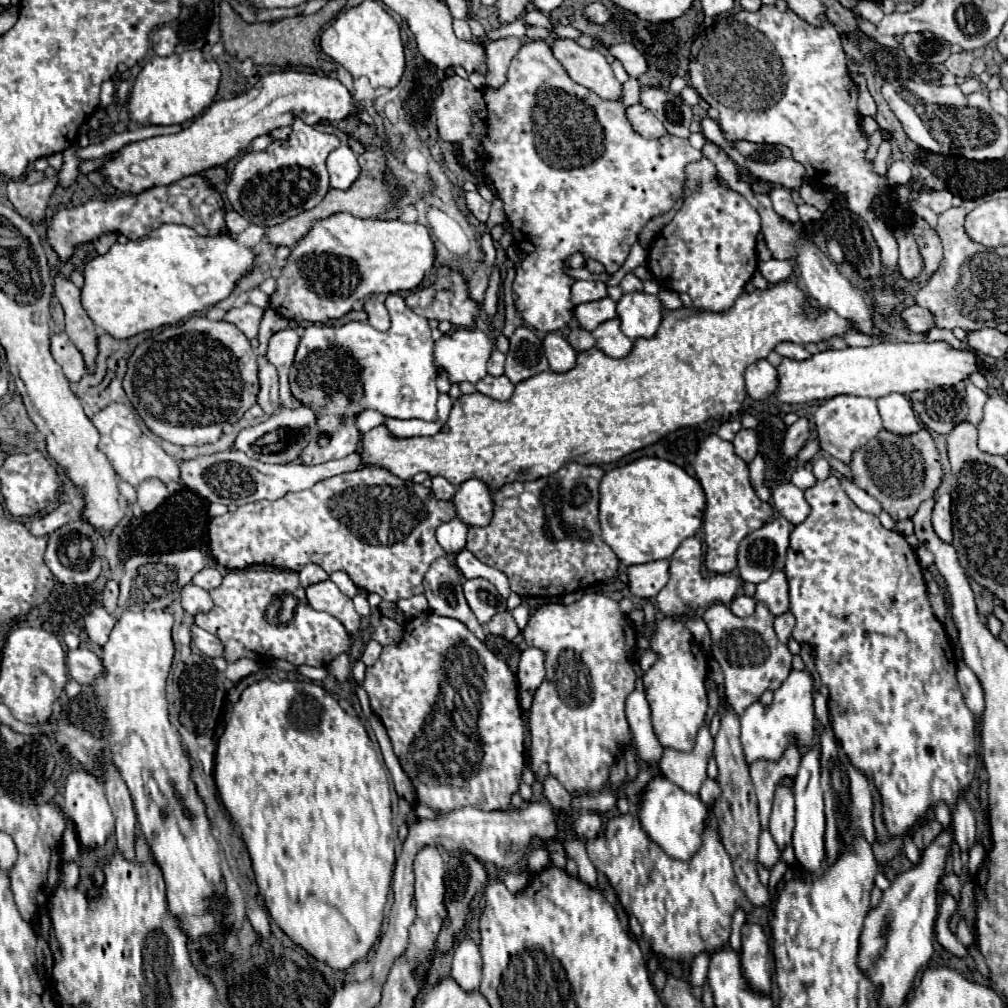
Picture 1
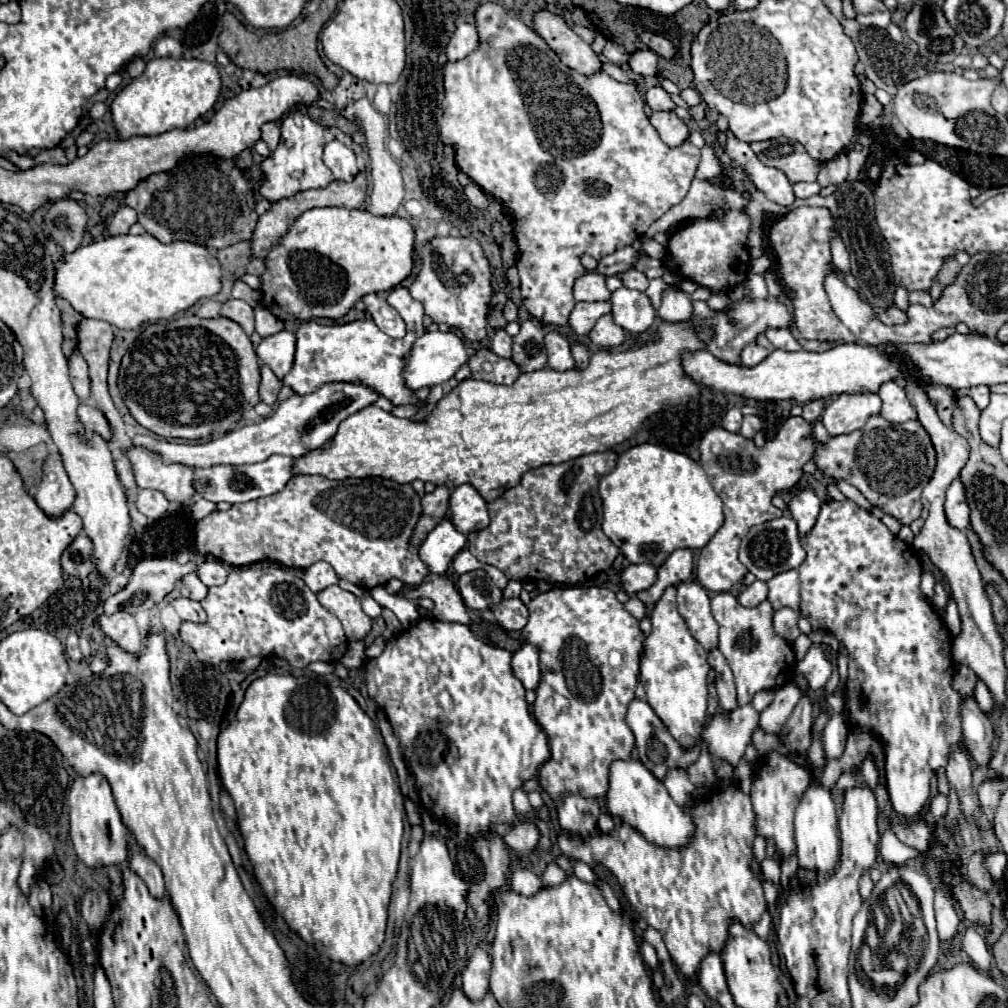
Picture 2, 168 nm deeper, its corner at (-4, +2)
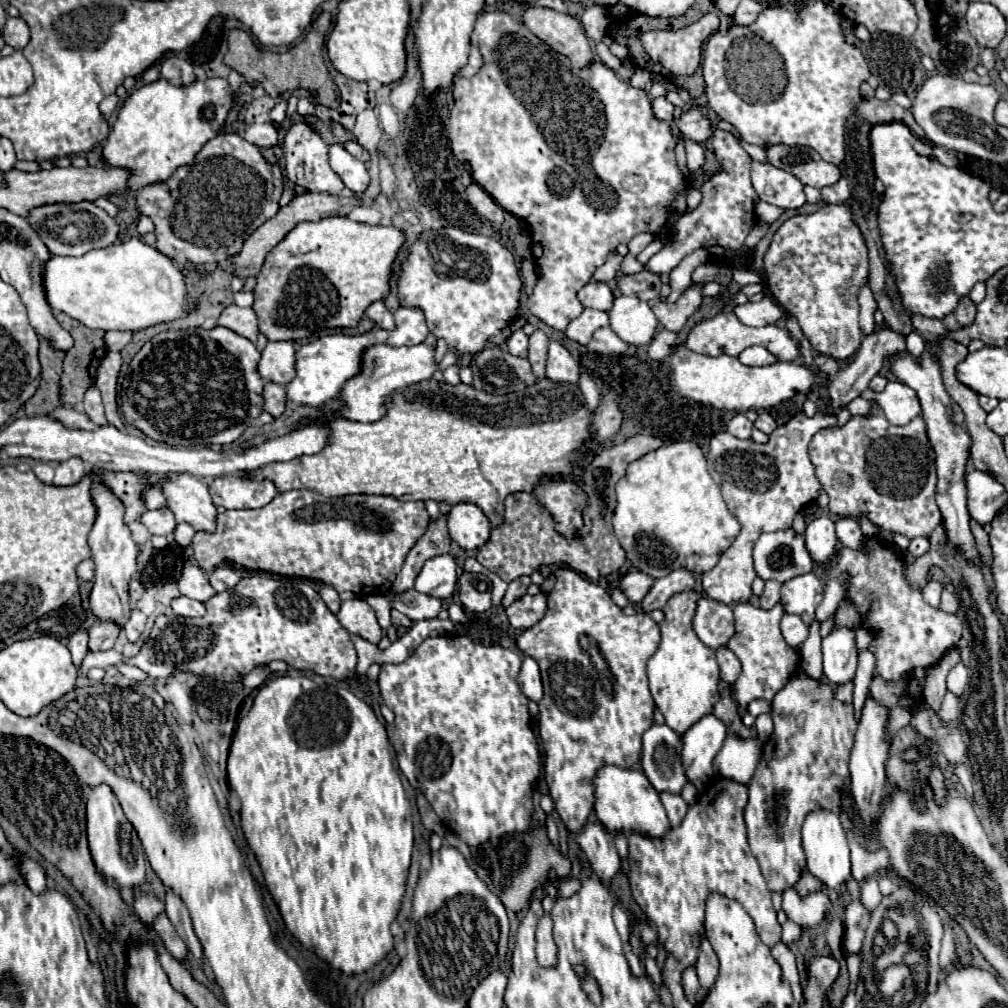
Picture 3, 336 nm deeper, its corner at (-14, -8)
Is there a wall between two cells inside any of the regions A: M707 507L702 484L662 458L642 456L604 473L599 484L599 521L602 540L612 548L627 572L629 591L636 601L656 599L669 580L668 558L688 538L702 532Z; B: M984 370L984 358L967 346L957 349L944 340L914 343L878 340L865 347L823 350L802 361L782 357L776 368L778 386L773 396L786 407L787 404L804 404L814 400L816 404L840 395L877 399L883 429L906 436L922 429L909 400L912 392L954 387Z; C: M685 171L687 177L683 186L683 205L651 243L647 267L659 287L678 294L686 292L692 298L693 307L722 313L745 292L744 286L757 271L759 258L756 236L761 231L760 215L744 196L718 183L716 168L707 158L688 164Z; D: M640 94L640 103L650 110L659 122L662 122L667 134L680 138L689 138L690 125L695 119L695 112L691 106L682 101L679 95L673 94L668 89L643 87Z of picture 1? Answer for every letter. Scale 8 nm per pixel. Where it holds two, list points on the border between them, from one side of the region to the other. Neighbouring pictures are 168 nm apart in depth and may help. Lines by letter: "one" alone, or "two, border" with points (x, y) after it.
A: two, border (667, 559), (656, 559), (645, 563), (632, 564), (625, 568)
B: two, border (908, 395), (894, 391), (877, 399)
C: one
D: one

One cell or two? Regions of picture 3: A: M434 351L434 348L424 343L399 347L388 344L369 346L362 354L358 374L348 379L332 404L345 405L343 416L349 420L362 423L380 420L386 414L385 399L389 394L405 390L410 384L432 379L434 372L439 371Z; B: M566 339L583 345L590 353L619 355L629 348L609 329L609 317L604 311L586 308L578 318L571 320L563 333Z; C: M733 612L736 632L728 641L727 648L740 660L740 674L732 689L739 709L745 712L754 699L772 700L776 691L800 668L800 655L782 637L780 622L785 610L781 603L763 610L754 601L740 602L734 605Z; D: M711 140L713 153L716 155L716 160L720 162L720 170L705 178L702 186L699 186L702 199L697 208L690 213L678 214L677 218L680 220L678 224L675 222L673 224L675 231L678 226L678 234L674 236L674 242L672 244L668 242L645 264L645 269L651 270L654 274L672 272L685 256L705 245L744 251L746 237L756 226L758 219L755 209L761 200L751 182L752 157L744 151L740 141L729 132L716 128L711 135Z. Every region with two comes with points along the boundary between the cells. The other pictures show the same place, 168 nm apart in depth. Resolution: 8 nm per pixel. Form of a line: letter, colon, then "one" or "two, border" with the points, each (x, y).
A: one
B: two, border (608, 327), (599, 327), (584, 346)
C: one
D: one

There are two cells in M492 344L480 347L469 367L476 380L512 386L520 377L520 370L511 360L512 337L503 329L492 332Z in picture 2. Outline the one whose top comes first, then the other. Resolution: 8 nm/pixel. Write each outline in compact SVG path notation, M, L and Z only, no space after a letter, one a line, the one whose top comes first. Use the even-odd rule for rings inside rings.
M503 329L496 330L492 334L494 334L492 344L487 344L487 348L502 359L511 359L512 337Z
M480 347L477 356L470 360L469 367L474 379L497 385L512 386L521 374L511 359L500 358L487 347Z

